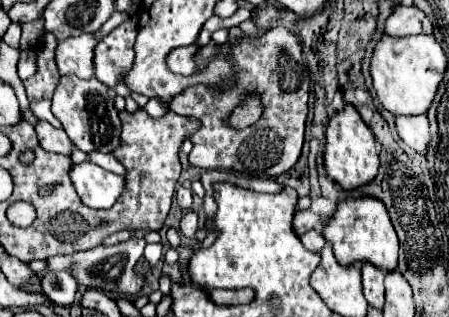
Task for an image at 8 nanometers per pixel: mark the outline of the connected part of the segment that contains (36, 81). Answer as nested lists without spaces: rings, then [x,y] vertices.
[[[53,33],[43,35],[43,43],[37,49],[37,73],[29,77],[25,83],[29,103],[51,99],[60,79],[60,74],[55,65],[55,45],[57,39]]]

